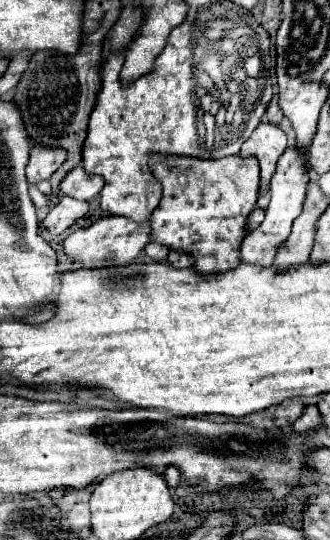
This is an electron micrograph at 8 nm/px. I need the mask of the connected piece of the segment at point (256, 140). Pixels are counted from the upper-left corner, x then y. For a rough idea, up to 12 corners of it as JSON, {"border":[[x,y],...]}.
{"border":[[259,123],[241,155],[257,155],[261,187],[257,207],[269,205],[269,181],[287,149],[275,123]]}

